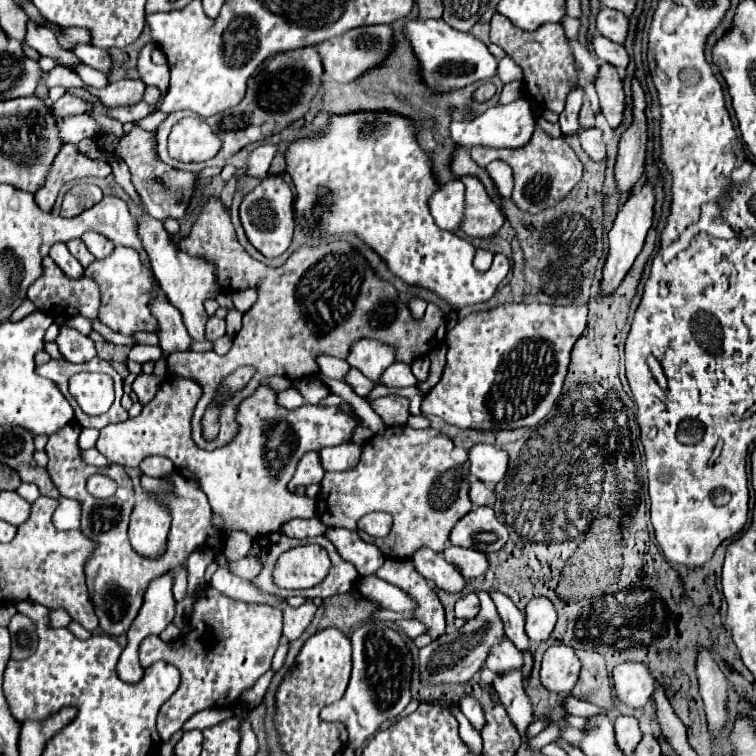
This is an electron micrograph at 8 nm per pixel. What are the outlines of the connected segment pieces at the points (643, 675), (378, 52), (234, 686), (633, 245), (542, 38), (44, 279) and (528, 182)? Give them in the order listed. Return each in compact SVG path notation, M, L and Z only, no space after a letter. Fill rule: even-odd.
M638 662L618 664L612 672L612 680L616 698L630 708L642 708L650 700L656 684L650 670Z
M360 26L344 32L342 36L316 44L316 52L320 54L324 66L324 78L332 78L338 82L354 82L358 76L362 76L368 68L376 66L386 56L390 38L390 26Z
M206 586L206 590L198 594L190 616L190 626L192 630L174 642L162 642L158 636L148 636L140 644L142 666L166 660L182 674L178 690L162 704L158 712L158 734L162 742L170 740L170 736L178 732L194 712L240 704L238 698L242 690L252 686L258 676L270 668L282 636L282 612L268 604L234 602Z
M644 184L640 190L634 190L628 198L628 202L622 204L622 208L618 210L618 216L614 220L612 230L608 232L608 256L602 268L602 280L600 280L600 294L602 296L610 296L616 292L616 288L620 286L620 282L624 280L624 276L628 274L628 270L632 268L636 256L640 254L642 246L644 246L644 238L646 232L652 224L652 206L654 206L654 194L652 188L648 184Z
M494 14L490 20L490 40L504 48L504 52L522 68L524 74L524 92L530 102L540 104L540 108L552 110L556 114L562 112L566 92L578 86L574 74L574 56L566 44L566 36L560 24L542 24L534 32L526 32L510 24L506 16Z
M46 256L42 260L42 276L28 288L26 298L34 302L34 306L46 314L50 312L58 312L62 316L84 316L88 320L96 320L98 318L98 308L100 308L100 292L98 286L92 284L90 278L82 278L82 280L68 280L68 276L54 264L54 260L50 256Z
M538 126L532 134L530 144L524 144L520 148L496 148L496 150L472 148L470 154L472 160L478 162L478 166L486 166L492 160L502 160L514 170L512 202L526 214L538 214L546 208L556 206L560 200L564 200L570 194L574 184L578 184L582 178L582 162L578 160L574 150L564 142L564 138L550 138Z

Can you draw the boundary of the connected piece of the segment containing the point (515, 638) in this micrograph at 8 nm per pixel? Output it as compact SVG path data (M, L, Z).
M488 592L490 598L494 600L496 604L496 610L498 610L498 616L504 624L504 632L506 636L514 642L514 646L518 650L526 650L530 646L530 640L524 632L524 616L522 612L516 608L516 604L502 592Z

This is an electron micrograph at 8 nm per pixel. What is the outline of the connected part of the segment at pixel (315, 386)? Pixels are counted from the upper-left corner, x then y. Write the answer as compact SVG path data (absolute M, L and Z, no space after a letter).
M310 376L310 380L298 380L298 384L294 384L306 402L310 404L318 404L322 398L326 398L330 392L328 388L318 380L318 376Z

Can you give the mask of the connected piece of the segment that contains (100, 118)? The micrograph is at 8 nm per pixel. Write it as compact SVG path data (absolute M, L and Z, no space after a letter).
M93 112L88 114L96 120L103 133L112 133L118 139L123 137L123 124L121 122L103 115L96 115Z

